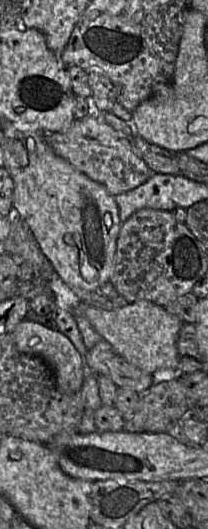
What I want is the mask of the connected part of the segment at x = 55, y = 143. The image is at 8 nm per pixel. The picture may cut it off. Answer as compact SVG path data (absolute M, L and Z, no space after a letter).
M96 114L76 119L66 132L44 132L44 134L46 143L57 156L93 181L102 184L113 196L138 187L153 174L134 149L131 137L116 131Z

